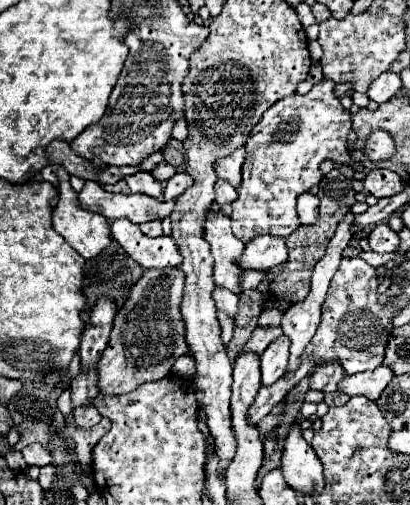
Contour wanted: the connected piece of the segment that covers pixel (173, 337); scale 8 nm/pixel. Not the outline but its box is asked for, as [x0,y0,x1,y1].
[97,267,189,395]

